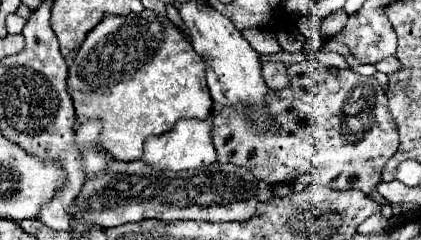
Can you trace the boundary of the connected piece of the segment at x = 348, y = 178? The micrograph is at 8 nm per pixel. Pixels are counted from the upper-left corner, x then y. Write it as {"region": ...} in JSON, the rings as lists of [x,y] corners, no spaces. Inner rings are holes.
{"region":[[[304,60],[300,64],[288,66],[288,88],[268,90],[266,94],[266,110],[276,120],[276,128],[272,130],[256,130],[252,120],[248,118],[248,106],[226,106],[212,120],[212,142],[218,154],[218,162],[228,162],[236,166],[244,166],[256,174],[256,178],[278,184],[322,184],[326,188],[346,192],[346,190],[362,190],[364,194],[376,192],[384,164],[398,150],[398,134],[392,126],[392,116],[386,106],[386,94],[378,86],[374,76],[360,76],[352,70],[336,70],[328,74],[326,62],[320,60]]]}

